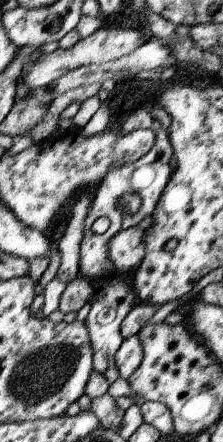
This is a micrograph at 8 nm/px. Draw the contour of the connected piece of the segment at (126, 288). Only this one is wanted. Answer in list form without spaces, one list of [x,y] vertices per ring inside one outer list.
[[[115,266],[109,270],[107,276],[101,276],[101,278],[91,282],[93,284],[93,295],[96,298],[90,298],[91,310],[89,310],[84,322],[92,344],[93,368],[99,374],[103,374],[109,384],[113,384],[120,377],[115,355],[123,341],[120,333],[121,321],[138,302],[136,291],[131,285],[131,281],[127,280],[125,276],[121,276]]]

